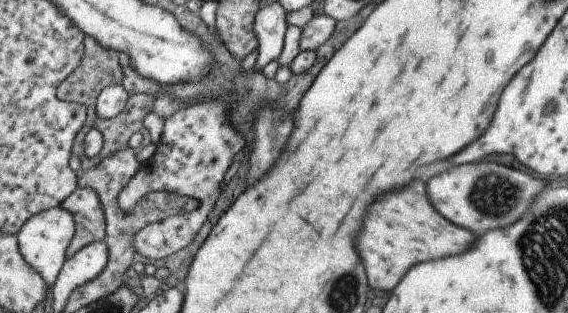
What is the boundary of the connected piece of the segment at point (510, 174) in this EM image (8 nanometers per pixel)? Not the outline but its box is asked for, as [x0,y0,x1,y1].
[426,161,544,237]

